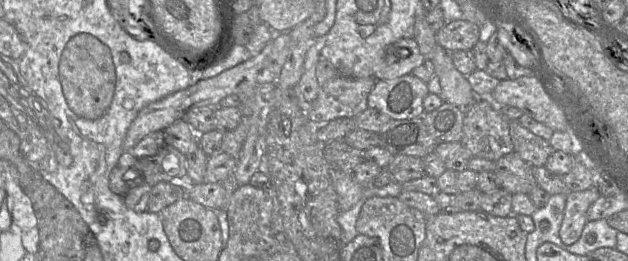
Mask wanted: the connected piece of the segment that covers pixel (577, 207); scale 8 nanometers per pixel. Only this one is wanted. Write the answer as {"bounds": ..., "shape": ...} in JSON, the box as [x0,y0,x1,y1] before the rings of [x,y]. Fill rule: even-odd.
{"bounds":[559,188,601,245],"shape":[[[596,188],[570,191],[566,194],[566,205],[559,235],[563,243],[572,245],[581,236],[587,220],[587,210],[601,196]]]}

